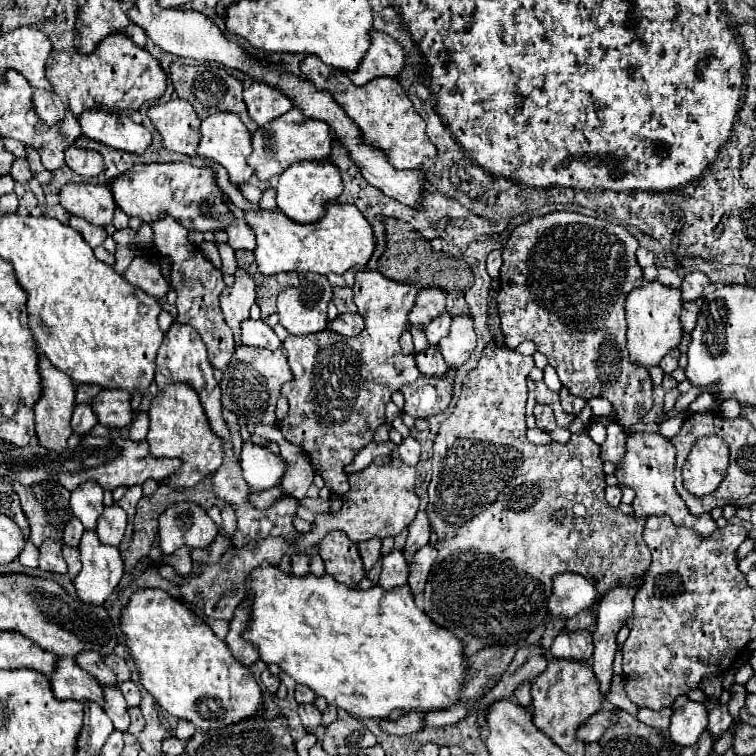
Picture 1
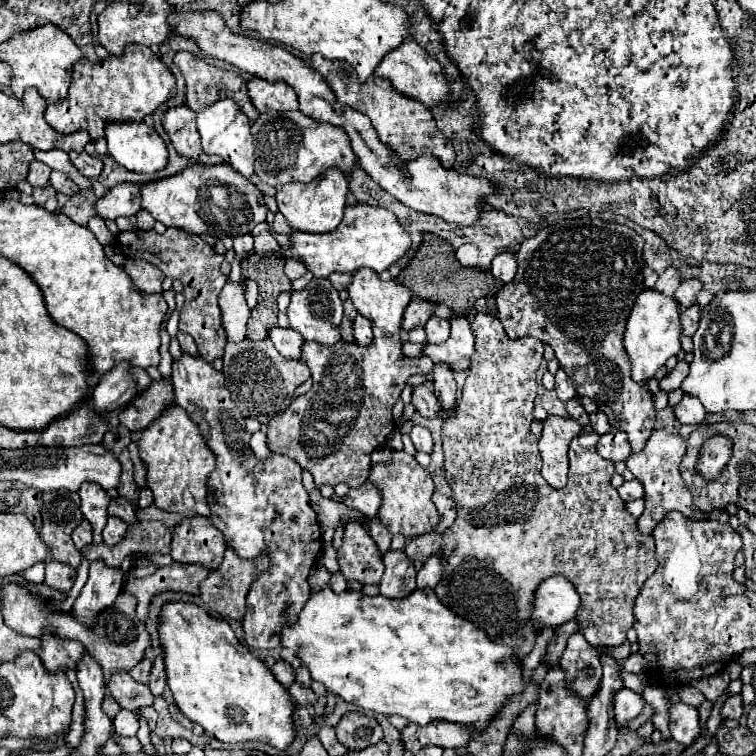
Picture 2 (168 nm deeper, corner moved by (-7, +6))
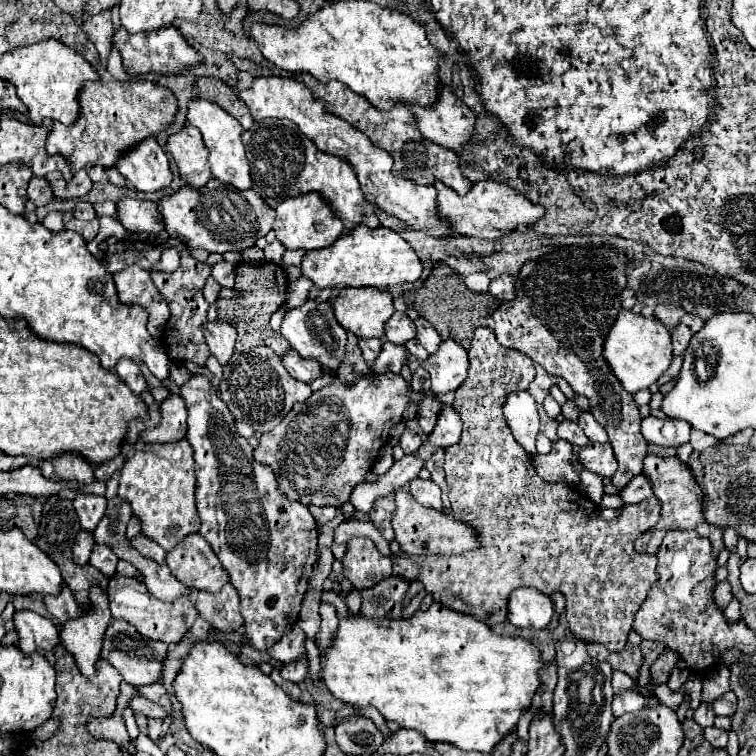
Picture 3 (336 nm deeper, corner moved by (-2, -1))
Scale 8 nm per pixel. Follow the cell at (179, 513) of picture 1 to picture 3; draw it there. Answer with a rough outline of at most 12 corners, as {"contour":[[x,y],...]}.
{"contour":[[201,534],[167,552],[187,588],[219,592],[229,582]]}

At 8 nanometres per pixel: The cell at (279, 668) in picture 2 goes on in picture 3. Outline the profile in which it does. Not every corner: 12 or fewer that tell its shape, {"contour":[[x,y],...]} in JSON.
{"contour":[[307,660],[283,664],[283,680],[299,684],[307,674]]}

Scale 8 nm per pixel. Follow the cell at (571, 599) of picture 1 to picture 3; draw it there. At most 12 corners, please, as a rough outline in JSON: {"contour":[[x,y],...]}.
{"contour":[[535,588],[509,596],[507,620],[543,630],[555,614],[551,596]]}

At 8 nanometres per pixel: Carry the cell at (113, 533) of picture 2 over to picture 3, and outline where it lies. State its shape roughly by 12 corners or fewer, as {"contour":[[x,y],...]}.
{"contour":[[95,544],[89,564],[113,576],[117,556],[107,544]]}

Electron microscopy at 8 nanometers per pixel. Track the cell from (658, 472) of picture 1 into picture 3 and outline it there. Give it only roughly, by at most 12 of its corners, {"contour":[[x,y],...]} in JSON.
{"contour":[[677,456],[645,458],[661,502],[655,528],[635,540],[657,554],[667,530],[695,530],[721,552],[723,528],[707,524],[703,492]]}

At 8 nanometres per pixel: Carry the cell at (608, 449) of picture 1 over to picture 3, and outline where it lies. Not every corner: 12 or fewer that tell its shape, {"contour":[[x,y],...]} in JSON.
{"contour":[[589,442],[579,460],[585,470],[611,476],[617,460],[611,444]]}

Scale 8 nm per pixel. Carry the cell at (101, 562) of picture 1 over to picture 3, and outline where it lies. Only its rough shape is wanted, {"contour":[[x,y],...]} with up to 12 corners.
{"contour":[[91,586],[91,606],[59,630],[85,678],[95,676],[109,598]]}

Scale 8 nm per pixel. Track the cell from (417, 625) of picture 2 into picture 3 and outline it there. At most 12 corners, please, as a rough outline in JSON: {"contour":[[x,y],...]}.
{"contour":[[433,602],[339,620],[323,686],[491,752],[539,650]]}

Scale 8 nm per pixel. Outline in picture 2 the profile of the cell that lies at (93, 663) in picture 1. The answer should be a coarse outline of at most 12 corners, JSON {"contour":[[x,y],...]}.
{"contour":[[114,673],[110,695],[128,711],[152,705],[154,695],[128,673]]}

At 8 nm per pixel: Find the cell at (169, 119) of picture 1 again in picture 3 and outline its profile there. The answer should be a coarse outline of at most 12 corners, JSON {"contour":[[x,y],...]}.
{"contour":[[195,126],[169,136],[165,150],[181,178],[205,186],[209,150]]}

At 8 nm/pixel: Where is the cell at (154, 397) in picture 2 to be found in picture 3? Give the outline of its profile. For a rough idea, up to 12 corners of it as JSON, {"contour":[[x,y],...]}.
{"contour":[[169,394],[161,424],[139,434],[143,442],[175,442],[187,432],[187,408]]}

